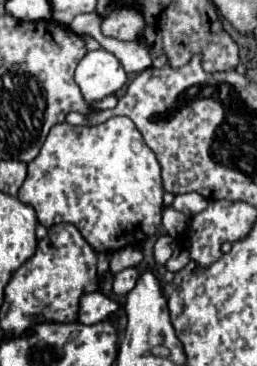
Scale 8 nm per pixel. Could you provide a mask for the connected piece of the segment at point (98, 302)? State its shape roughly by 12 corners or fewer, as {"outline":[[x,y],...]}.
{"outline":[[100,292],[84,294],[78,320],[112,320],[120,304]]}

